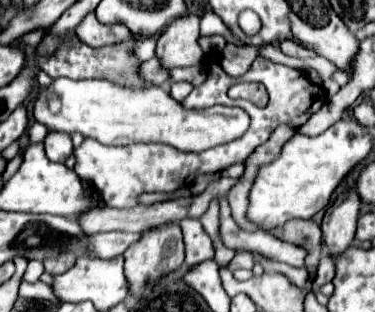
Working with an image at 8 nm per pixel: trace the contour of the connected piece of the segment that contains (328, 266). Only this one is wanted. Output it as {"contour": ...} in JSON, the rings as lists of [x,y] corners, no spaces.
{"contour":[[[324,256],[324,258],[320,260],[318,274],[316,274],[314,282],[312,282],[312,292],[316,294],[316,292],[318,292],[324,284],[328,284],[332,278],[334,278],[334,260],[332,260],[330,256]]]}

